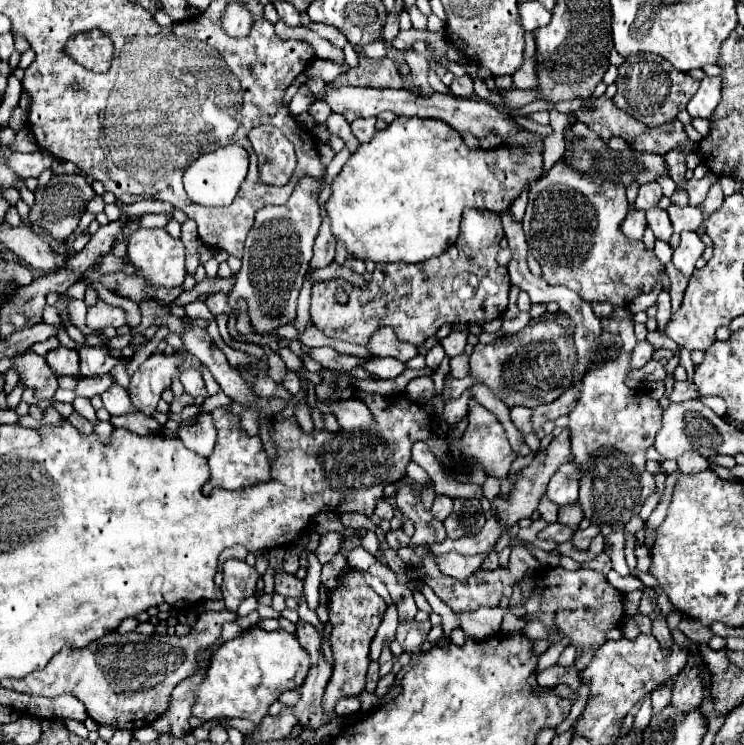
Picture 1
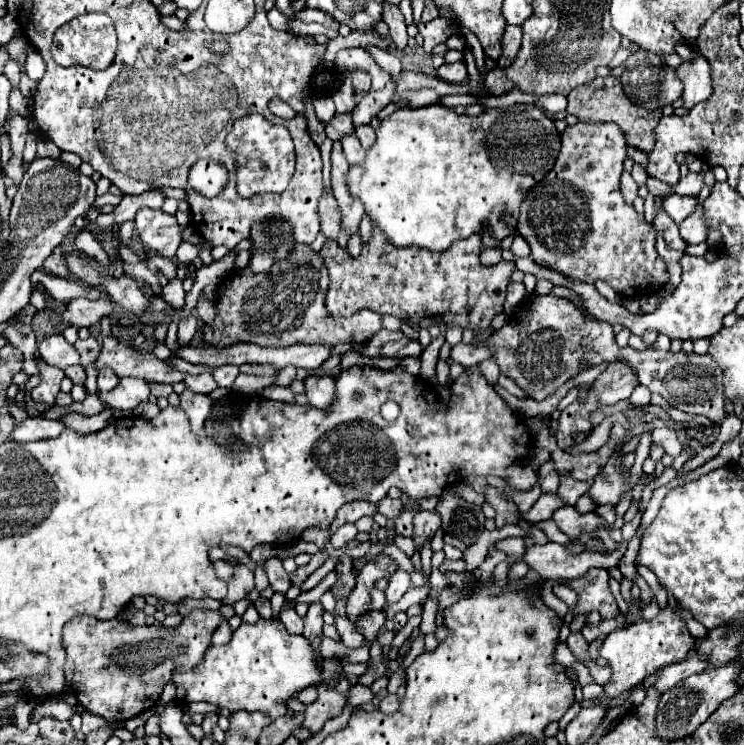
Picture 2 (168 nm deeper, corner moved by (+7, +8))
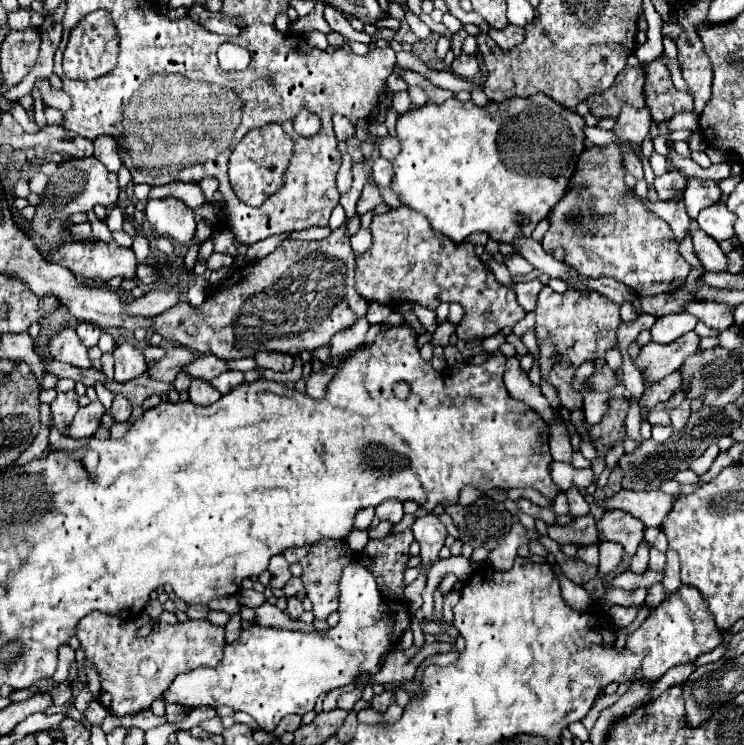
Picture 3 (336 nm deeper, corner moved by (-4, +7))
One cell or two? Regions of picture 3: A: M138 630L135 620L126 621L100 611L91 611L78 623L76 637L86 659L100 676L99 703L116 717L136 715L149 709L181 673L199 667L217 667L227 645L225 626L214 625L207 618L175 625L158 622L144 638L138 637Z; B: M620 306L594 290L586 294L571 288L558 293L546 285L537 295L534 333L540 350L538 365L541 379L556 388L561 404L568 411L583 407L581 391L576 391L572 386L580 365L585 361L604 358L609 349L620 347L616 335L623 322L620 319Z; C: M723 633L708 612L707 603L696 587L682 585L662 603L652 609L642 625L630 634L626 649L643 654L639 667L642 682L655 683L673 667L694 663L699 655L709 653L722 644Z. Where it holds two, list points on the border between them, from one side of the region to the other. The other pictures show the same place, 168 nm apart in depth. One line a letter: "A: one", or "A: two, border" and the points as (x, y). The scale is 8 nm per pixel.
A: one
B: one
C: one

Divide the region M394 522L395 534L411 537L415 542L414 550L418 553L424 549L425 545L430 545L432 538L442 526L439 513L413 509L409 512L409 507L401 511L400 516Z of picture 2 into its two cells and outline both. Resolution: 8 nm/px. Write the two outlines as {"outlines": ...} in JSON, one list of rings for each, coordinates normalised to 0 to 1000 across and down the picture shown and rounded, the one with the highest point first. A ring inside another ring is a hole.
{"outlines":[[[[550,681],[539,686],[535,695],[531,697],[531,717],[543,721],[554,721],[555,694],[558,694],[558,685],[550,687]]],[[[558,685],[555,694],[554,725],[558,740],[562,742],[571,732],[578,732],[586,714],[593,710],[594,698],[587,687],[573,687]]]]}

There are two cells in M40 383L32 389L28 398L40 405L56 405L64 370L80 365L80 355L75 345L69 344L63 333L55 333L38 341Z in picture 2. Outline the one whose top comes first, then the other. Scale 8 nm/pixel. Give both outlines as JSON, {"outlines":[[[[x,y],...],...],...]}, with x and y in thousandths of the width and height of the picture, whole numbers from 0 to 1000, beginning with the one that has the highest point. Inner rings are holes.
{"outlines":[[[[74,447],[51,458],[51,477],[65,491],[82,498],[108,490],[108,477],[101,463],[93,462],[85,447]]],[[[51,482],[54,490],[54,514],[43,522],[38,534],[44,536],[54,544],[70,546],[75,544],[75,534],[79,530],[82,511],[89,507],[86,498],[73,491],[62,490],[56,482]]]]}

